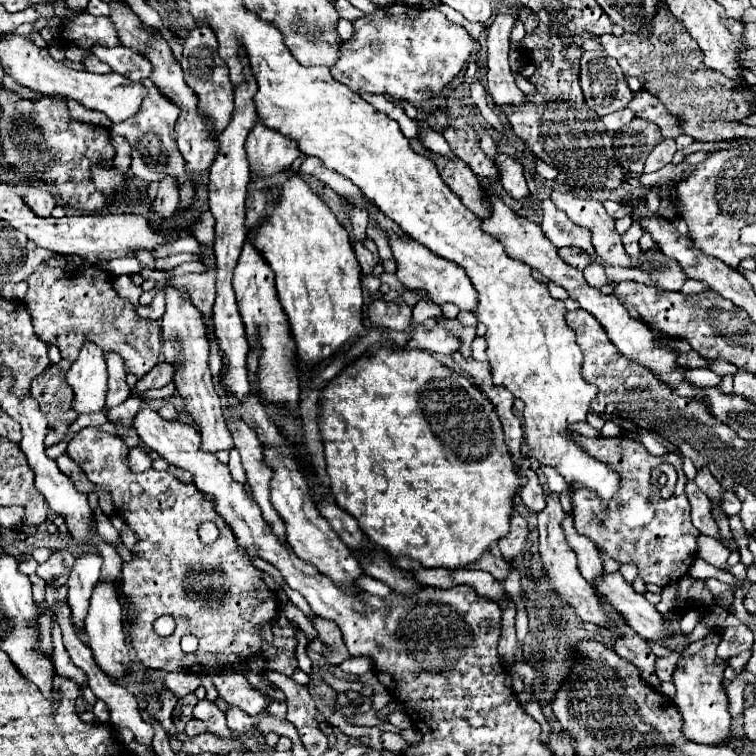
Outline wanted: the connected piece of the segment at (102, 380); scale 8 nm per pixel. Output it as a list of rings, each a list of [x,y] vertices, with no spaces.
[[[85,342],[77,360],[67,372],[67,382],[75,392],[75,408],[79,412],[103,410],[107,394],[107,370],[103,350],[93,342]]]

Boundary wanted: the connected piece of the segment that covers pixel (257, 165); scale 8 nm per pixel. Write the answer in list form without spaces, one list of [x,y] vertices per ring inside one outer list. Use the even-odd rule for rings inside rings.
[[[257,122],[251,130],[245,152],[255,178],[267,178],[285,172],[301,154],[291,138],[263,126],[261,122]]]

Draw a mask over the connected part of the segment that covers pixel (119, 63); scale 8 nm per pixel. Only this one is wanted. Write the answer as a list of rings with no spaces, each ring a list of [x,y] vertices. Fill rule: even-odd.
[[[97,46],[97,50],[93,50],[93,54],[103,60],[105,64],[111,66],[113,72],[123,74],[129,82],[141,82],[145,78],[151,76],[153,66],[147,58],[143,58],[139,52],[119,46],[113,50],[105,50],[103,46]]]

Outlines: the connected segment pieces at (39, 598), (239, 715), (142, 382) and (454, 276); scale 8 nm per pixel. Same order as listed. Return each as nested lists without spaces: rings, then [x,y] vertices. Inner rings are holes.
[[[31,574],[29,576],[31,578],[31,584],[33,584],[33,598],[35,598],[35,602],[39,602],[39,604],[43,604],[45,602],[45,580],[43,578],[39,578],[37,574]]]
[[[229,706],[225,714],[227,714],[227,726],[235,734],[251,734],[257,728],[257,716],[249,716],[237,706]]]
[[[161,362],[153,370],[149,370],[143,378],[137,380],[137,384],[131,388],[131,394],[141,394],[151,388],[161,388],[169,384],[171,378],[173,378],[173,366],[169,366],[167,362]]]
[[[387,232],[391,248],[393,248],[393,258],[397,262],[397,278],[413,290],[427,290],[431,294],[431,300],[435,304],[443,304],[443,302],[453,302],[455,306],[459,306],[459,310],[467,310],[467,312],[475,312],[477,308],[477,292],[473,290],[473,284],[469,282],[469,276],[465,274],[465,270],[461,270],[461,266],[437,258],[429,248],[421,246],[419,242],[411,240],[411,238],[403,238],[397,236],[393,232]]]

